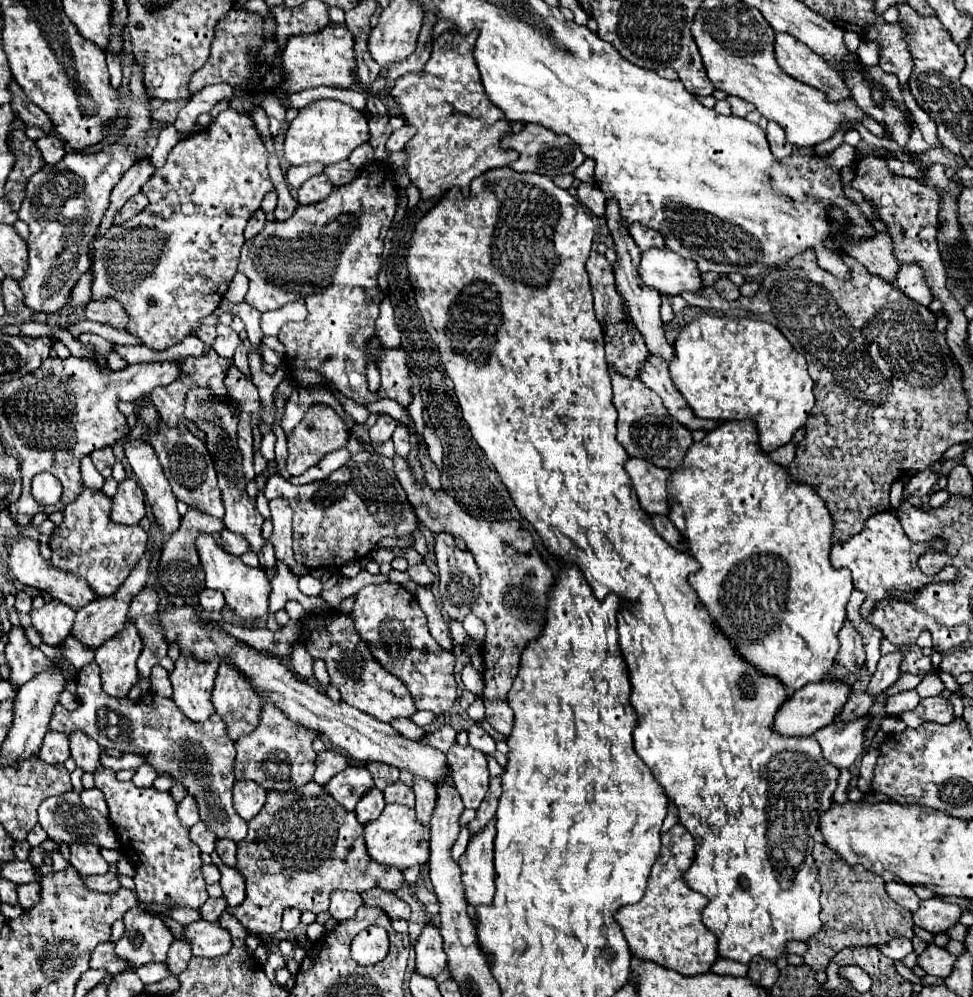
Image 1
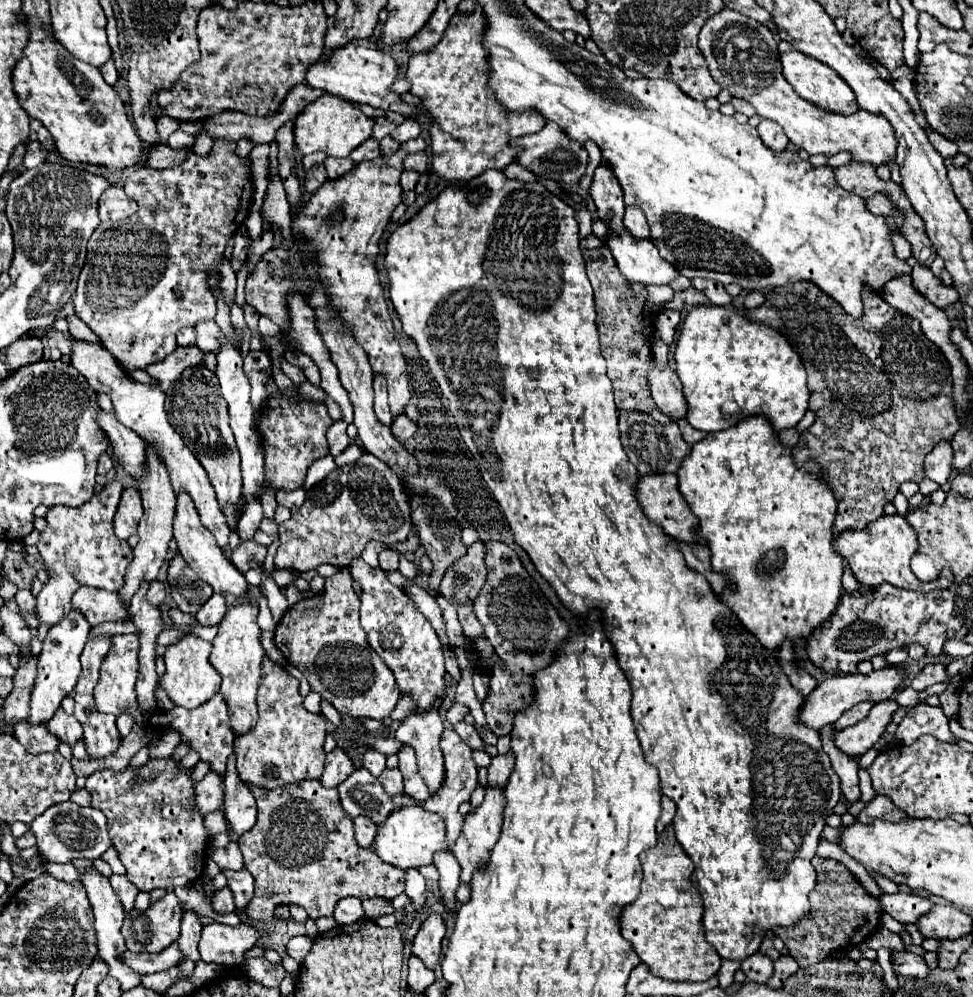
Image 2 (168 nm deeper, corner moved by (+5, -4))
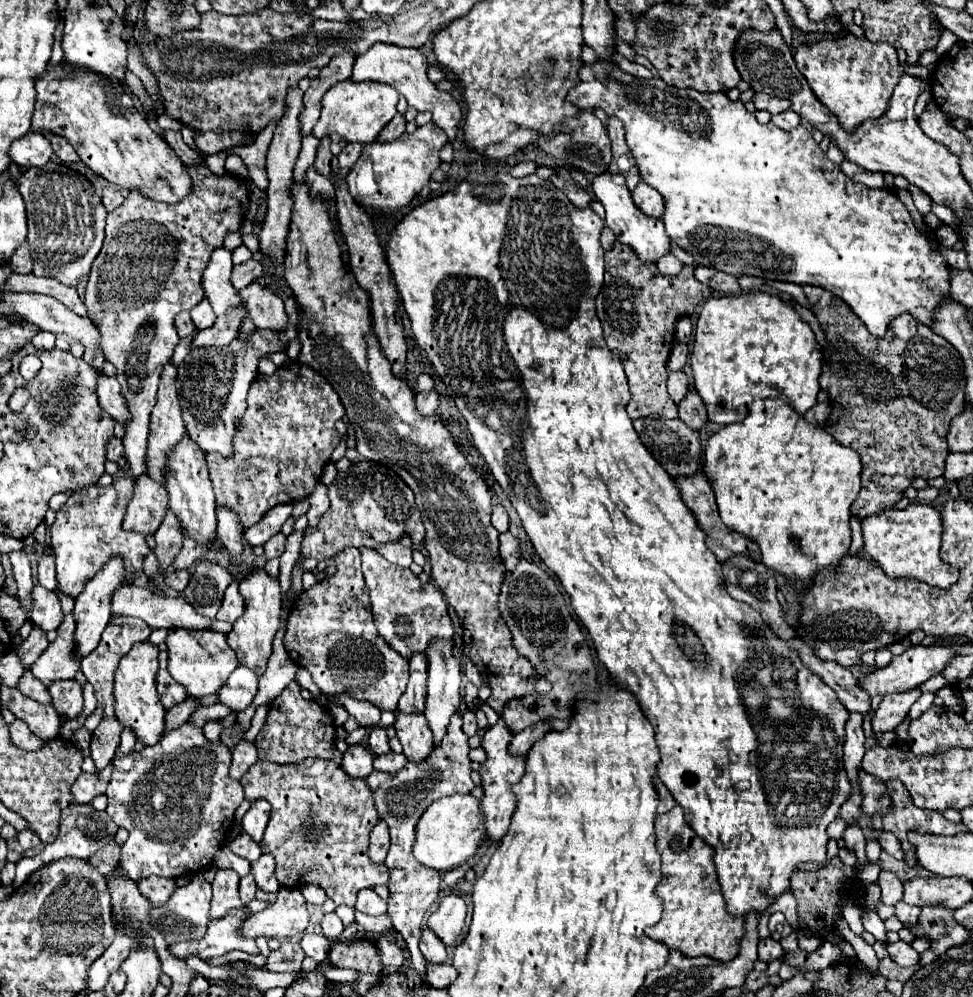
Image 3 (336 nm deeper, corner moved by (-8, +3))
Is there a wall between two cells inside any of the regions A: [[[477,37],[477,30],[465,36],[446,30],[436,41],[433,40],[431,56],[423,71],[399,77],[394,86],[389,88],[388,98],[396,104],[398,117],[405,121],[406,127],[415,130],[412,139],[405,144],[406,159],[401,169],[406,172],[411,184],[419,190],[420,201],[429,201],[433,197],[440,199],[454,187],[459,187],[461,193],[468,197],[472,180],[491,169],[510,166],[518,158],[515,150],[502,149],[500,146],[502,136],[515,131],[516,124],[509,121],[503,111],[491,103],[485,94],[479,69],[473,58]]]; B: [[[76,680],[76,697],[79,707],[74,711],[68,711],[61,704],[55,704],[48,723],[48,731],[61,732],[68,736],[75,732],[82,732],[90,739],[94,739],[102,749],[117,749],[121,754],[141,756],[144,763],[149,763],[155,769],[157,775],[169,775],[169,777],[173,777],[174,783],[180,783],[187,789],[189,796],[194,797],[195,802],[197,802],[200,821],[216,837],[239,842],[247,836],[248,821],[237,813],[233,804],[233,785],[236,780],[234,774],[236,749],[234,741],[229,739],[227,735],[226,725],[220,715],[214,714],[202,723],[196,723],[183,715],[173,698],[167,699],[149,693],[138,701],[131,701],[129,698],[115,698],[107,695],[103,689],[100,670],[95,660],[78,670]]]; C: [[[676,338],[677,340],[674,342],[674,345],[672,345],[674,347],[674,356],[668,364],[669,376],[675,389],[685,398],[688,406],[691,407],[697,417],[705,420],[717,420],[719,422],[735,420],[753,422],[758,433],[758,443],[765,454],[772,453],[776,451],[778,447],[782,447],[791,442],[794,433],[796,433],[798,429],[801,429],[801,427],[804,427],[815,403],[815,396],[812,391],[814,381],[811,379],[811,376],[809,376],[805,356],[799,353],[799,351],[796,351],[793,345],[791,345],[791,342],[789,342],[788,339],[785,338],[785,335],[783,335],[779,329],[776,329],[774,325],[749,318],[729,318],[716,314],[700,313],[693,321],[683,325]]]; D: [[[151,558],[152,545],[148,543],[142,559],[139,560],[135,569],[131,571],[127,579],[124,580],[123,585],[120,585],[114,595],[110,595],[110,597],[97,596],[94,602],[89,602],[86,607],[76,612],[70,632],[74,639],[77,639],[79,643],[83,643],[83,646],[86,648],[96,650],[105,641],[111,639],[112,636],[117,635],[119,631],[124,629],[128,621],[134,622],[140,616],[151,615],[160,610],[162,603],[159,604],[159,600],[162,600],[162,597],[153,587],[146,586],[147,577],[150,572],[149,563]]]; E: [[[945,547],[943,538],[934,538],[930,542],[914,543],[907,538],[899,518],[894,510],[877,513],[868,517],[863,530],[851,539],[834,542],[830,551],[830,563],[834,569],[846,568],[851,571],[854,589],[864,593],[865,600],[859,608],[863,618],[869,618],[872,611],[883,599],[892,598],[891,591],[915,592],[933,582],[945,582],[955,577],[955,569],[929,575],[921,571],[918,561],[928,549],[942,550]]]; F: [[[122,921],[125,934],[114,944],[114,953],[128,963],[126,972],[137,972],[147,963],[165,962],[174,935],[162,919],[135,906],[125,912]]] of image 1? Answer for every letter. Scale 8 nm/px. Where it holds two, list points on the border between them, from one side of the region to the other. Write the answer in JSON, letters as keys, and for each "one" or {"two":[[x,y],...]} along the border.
{"A":"one","B":"one","C":"one","D":{"two":[[146,587],[130,601],[126,614],[128,620]]},"E":"one","F":"one"}

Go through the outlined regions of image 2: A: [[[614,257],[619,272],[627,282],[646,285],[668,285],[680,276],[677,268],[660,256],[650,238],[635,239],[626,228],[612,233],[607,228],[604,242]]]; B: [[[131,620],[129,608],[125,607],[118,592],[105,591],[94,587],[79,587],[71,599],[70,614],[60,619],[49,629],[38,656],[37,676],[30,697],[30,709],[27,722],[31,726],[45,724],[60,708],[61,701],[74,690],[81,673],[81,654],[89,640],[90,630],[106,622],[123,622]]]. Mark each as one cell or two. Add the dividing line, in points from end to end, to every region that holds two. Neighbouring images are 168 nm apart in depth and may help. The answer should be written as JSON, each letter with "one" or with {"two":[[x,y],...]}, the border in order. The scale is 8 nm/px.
{"A":"one","B":{"two":[[71,608],[78,609],[92,627]]}}

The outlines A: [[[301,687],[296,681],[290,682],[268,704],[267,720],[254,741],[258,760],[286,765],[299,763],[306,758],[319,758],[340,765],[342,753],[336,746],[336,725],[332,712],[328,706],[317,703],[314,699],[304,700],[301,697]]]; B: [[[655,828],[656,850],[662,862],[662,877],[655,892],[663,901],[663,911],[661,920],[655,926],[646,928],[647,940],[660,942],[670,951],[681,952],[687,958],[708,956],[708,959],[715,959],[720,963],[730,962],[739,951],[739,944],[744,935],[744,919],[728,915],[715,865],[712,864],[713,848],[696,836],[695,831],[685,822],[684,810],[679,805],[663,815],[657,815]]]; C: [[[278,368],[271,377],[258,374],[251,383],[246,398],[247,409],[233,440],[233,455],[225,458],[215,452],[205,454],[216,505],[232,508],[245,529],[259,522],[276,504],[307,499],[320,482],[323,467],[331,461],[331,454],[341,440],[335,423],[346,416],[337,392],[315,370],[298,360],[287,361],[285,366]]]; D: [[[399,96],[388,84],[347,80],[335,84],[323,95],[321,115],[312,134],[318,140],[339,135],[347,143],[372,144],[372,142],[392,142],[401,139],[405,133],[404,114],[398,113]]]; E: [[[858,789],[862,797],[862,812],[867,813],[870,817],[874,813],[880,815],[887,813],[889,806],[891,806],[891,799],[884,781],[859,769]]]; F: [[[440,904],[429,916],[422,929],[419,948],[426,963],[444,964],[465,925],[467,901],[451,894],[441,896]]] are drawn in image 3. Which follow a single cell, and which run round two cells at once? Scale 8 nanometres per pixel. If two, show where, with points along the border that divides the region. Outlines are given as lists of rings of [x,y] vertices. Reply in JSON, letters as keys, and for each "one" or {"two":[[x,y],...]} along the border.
{"A":"one","B":"one","C":"one","D":{"two":[[398,113],[378,133],[377,140]]},"E":"one","F":{"two":[[425,926],[437,937],[449,948]]}}

